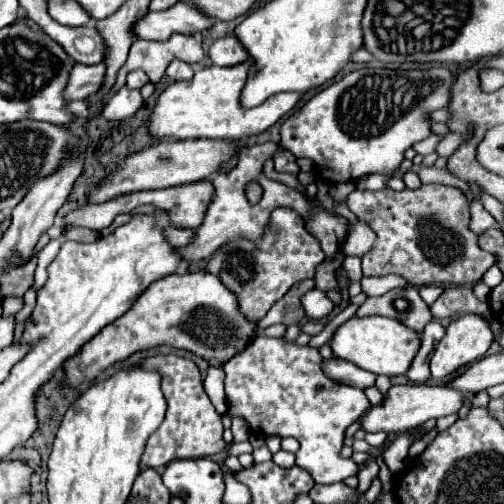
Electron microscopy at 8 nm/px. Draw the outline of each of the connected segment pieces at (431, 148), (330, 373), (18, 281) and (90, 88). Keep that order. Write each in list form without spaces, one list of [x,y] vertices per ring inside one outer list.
[[[431,135],[431,137],[427,137],[427,139],[419,141],[419,143],[415,143],[415,145],[413,145],[413,149],[415,149],[417,153],[421,153],[421,155],[435,153],[435,149],[437,149],[437,145],[439,145],[439,141],[441,141],[441,139],[443,139],[443,135]]]
[[[337,357],[323,361],[323,373],[337,383],[353,385],[359,389],[367,389],[367,387],[375,385],[375,377],[377,377],[377,375],[373,375],[345,359],[337,359]]]
[[[33,257],[21,269],[15,269],[15,273],[9,273],[9,277],[5,277],[5,295],[23,295],[27,289],[31,289],[35,267],[37,257]]]
[[[75,63],[69,75],[69,85],[65,95],[69,99],[79,99],[79,101],[95,97],[105,83],[105,71],[107,71],[107,65],[103,63],[97,63],[97,65]]]

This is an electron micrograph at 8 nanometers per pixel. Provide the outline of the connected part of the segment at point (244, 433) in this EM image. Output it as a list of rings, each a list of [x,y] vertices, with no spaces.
[[[233,417],[233,425],[231,425],[231,431],[233,431],[233,441],[245,441],[249,437],[249,425],[243,417]]]

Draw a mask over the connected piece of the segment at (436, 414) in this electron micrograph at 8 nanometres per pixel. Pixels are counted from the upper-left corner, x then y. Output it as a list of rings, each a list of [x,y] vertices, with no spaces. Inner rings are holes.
[[[393,385],[383,401],[379,405],[373,405],[363,417],[359,417],[361,429],[365,433],[375,433],[375,431],[385,431],[385,433],[405,433],[411,427],[423,425],[427,419],[439,419],[451,413],[457,413],[463,399],[473,397],[473,393],[461,393],[449,387],[439,387],[439,385]]]

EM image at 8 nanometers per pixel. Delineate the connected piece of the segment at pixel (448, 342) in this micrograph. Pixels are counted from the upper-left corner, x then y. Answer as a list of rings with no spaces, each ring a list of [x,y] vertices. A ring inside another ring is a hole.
[[[461,315],[447,325],[443,339],[433,351],[431,377],[443,379],[455,369],[481,359],[491,343],[493,333],[489,329],[489,323],[481,315]]]

